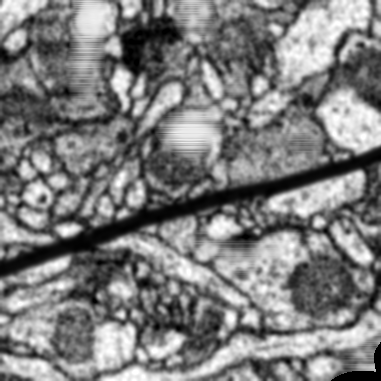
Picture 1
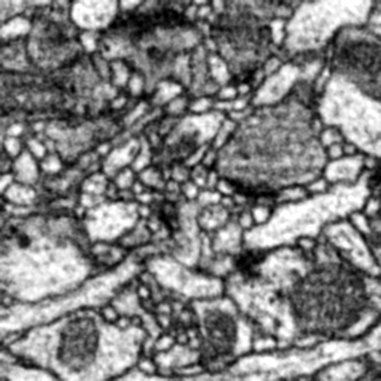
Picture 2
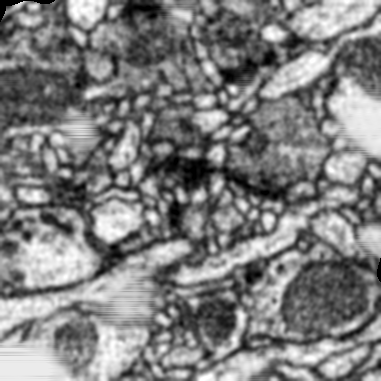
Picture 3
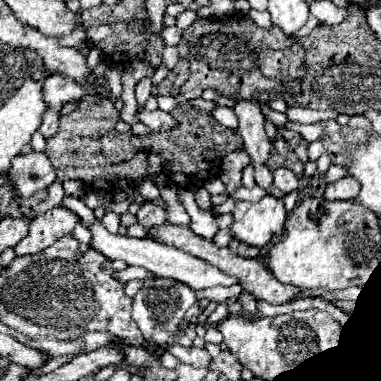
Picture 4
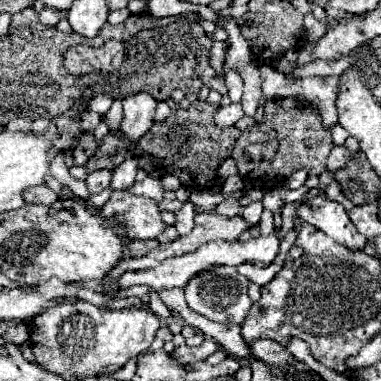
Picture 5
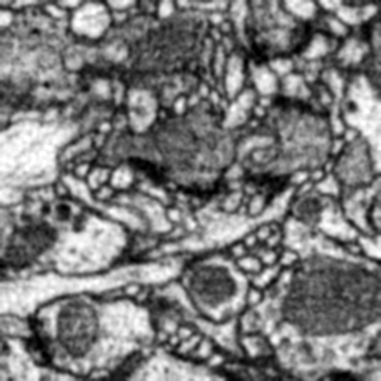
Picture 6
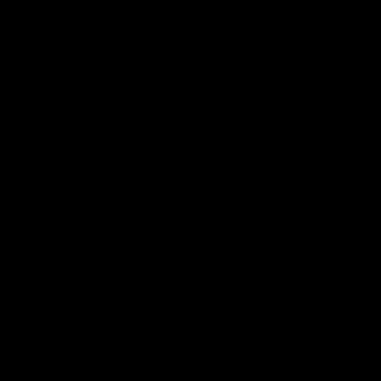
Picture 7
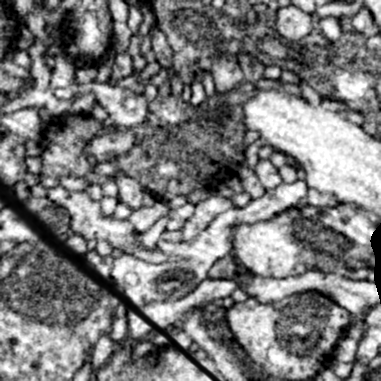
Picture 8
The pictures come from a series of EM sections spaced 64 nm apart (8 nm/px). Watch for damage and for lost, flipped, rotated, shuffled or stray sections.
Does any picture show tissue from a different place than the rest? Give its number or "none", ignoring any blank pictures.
none

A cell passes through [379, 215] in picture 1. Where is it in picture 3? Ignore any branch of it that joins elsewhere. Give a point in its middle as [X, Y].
[378, 213]

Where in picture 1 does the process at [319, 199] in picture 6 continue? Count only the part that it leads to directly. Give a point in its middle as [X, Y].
[347, 240]

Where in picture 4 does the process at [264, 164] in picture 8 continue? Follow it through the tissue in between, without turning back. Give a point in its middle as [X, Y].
[285, 181]

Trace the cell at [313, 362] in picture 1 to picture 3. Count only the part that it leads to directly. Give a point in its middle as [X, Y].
[337, 367]

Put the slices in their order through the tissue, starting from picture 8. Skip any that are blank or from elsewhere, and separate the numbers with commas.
8, 6, 5, 4, 3, 2, 1

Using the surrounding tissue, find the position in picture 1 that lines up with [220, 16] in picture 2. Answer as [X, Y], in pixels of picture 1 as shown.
[215, 23]

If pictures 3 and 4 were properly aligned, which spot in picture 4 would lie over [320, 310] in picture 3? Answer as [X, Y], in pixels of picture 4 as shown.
[54, 307]

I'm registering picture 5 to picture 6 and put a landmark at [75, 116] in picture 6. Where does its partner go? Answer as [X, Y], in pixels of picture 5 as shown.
[75, 117]

